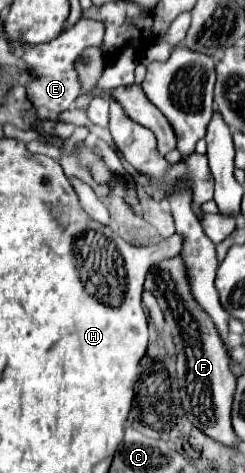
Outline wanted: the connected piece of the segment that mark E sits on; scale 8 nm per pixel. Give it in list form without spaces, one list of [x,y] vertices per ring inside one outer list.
[[[80,19],[72,29],[62,31],[60,37],[52,39],[50,43],[44,45],[20,45],[22,47],[22,59],[28,63],[30,71],[36,75],[36,79],[28,85],[28,97],[38,109],[48,111],[50,115],[58,115],[66,111],[76,97],[80,95],[80,81],[76,81],[76,71],[72,69],[72,61],[88,47],[96,45],[100,47],[100,41],[104,37],[104,25],[98,21],[88,21]]]

